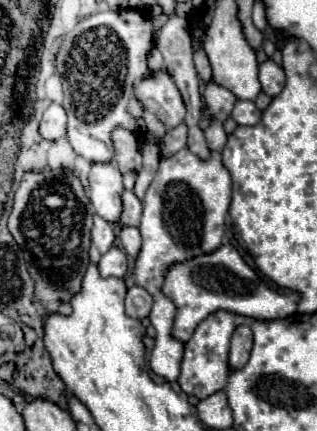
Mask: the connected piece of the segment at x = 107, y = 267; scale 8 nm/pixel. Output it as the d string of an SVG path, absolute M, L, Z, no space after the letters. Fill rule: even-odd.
M113 246L107 254L99 256L99 272L101 276L117 276L117 278L123 278L125 272L127 272L127 256L121 248Z

